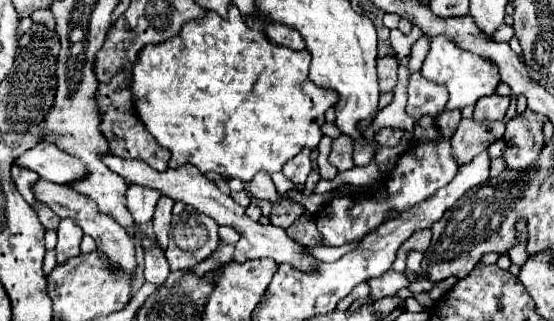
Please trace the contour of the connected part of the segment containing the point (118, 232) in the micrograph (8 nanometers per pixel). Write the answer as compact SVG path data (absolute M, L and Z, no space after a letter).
M38 179L34 185L32 185L32 193L34 197L44 203L46 207L50 207L58 217L70 217L72 221L76 221L82 231L90 237L96 239L96 245L98 245L98 251L100 253L106 253L110 257L110 261L114 261L120 269L124 269L126 273L134 275L134 267L136 267L136 257L134 257L134 241L126 235L126 231L114 221L114 217L110 217L108 213L102 213L98 211L98 205L82 195L82 193L76 193L72 187L68 185L56 185L56 183L50 183L46 179Z

